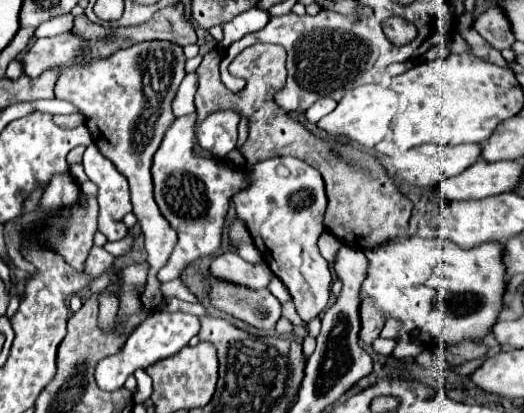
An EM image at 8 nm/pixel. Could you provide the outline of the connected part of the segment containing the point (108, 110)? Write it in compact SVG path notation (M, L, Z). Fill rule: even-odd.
M62 34L58 40L52 38L38 38L28 52L22 56L22 64L26 74L40 76L44 70L52 66L58 68L58 82L56 82L56 98L68 100L78 106L86 116L86 126L98 146L98 150L122 172L130 184L130 196L134 214L142 226L146 236L146 254L148 254L148 272L146 289L141 296L141 302L147 310L154 310L162 301L160 287L156 274L168 262L172 254L178 234L176 230L162 218L154 196L152 196L152 156L160 146L160 138L164 130L170 126L172 114L172 98L186 74L184 64L186 56L182 46L164 40L140 42L136 46L124 48L114 52L108 58L80 62L84 60L80 54L82 38L76 34Z

